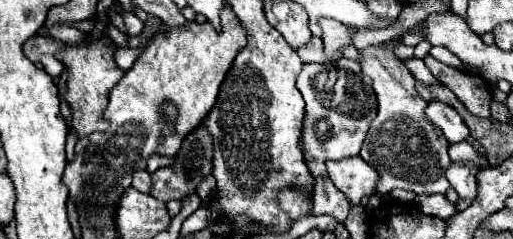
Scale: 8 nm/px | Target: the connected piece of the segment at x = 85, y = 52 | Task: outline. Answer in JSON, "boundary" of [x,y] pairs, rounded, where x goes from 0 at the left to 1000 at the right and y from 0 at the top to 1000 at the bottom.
{"boundary":[[[172,159],[160,184],[129,184],[129,201],[113,226],[113,243],[133,285],[133,377],[125,410],[140,452],[140,536],[152,552],[156,577],[207,536],[207,510],[199,502],[199,460],[211,435],[211,385],[242,318],[242,301],[222,268],[218,226],[222,201],[207,192],[203,159],[191,176],[179,176]]]}

